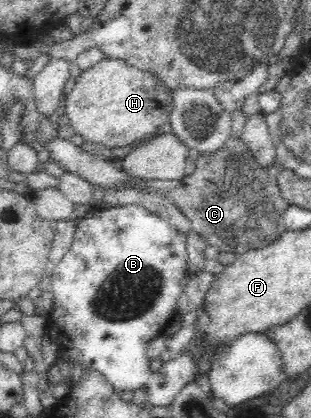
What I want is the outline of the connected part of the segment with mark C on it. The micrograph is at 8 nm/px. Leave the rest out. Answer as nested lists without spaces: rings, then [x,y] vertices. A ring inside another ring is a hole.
[[[231,134],[228,141],[222,147],[218,147],[216,151],[201,153],[196,159],[194,171],[190,175],[172,181],[166,179],[141,180],[140,178],[134,178],[134,181],[131,181],[132,177],[127,174],[124,185],[167,199],[168,202],[178,207],[182,215],[190,222],[191,231],[202,236],[207,244],[216,246],[219,251],[234,252],[237,255],[252,249],[266,247],[283,232],[282,216],[285,208],[289,206],[289,203],[282,197],[277,184],[278,174],[283,169],[284,167],[281,167],[275,159],[270,167],[259,165],[257,159],[253,159],[253,154],[244,140]]]

